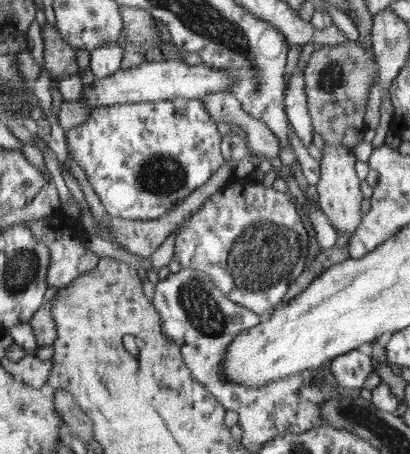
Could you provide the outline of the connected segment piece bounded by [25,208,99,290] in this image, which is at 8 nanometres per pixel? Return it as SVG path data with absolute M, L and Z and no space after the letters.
M60 208L58 213L43 217L43 219L26 221L26 225L34 238L44 244L50 250L50 264L48 265L48 274L46 282L48 282L49 290L60 289L70 285L82 273L91 271L99 264L99 257L92 251L88 251L84 243L87 241L87 232L78 232L80 225L78 219L68 217L64 210Z

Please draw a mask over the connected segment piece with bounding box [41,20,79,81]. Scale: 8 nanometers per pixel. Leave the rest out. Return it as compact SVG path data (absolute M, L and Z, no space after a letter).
M46 20L42 26L44 61L51 78L61 81L79 73L75 50L62 40L56 28Z

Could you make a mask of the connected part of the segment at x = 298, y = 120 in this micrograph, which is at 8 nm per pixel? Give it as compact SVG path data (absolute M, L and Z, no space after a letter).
M294 68L288 80L288 88L285 98L285 110L287 118L294 127L296 136L308 148L308 144L314 140L312 137L312 127L314 121L311 112L308 110L308 97L306 97L306 85L304 84L304 70Z

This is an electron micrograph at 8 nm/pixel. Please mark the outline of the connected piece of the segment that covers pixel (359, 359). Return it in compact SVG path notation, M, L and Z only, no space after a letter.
M361 348L332 358L331 371L340 386L362 390L374 368L369 352Z

